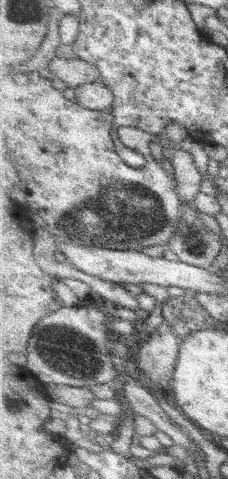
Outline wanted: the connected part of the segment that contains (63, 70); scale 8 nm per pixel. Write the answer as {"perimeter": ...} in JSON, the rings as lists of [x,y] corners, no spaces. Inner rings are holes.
{"perimeter":[[[60,54],[53,59],[51,71],[75,90],[85,84],[103,82],[99,69],[77,56]]]}

